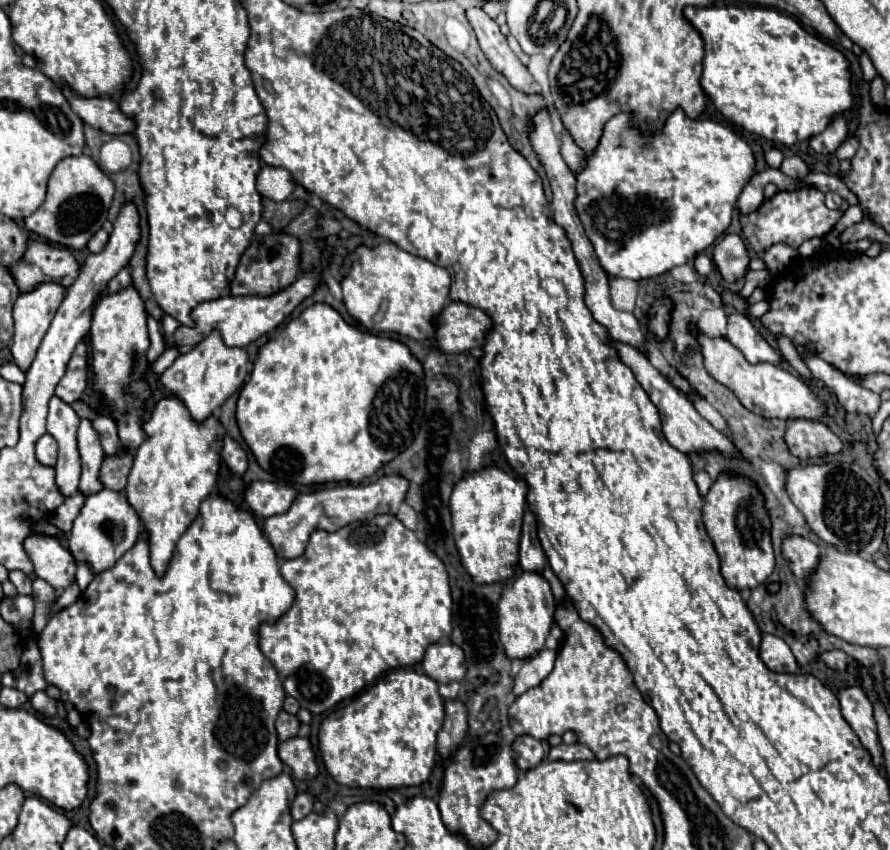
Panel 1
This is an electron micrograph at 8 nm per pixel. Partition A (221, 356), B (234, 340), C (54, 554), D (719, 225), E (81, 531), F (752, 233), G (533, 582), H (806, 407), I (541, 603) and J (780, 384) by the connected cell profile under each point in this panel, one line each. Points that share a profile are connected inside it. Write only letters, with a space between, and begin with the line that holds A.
A
B
C
D
E
F
G I
H J

